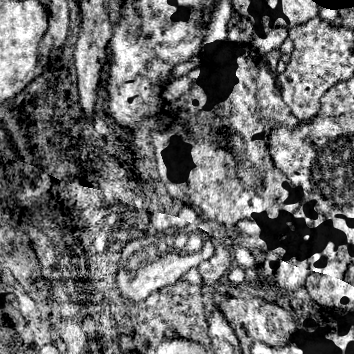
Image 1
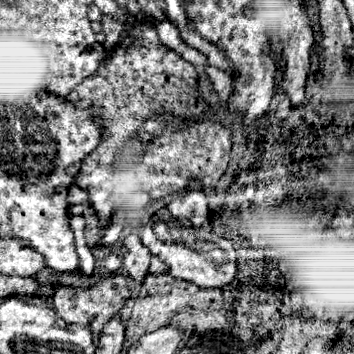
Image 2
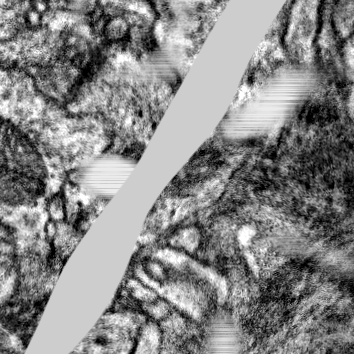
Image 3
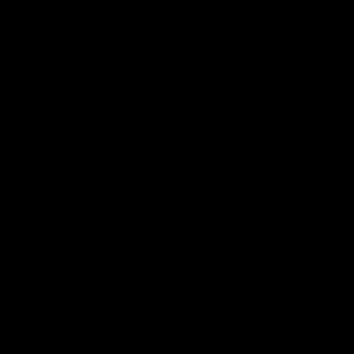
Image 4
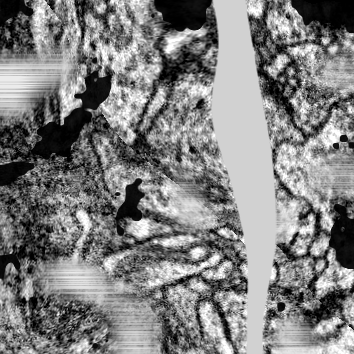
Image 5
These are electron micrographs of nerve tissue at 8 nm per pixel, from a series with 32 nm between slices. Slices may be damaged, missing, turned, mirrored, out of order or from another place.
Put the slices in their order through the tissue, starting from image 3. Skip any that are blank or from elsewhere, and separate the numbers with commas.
3, 5, 1, 2

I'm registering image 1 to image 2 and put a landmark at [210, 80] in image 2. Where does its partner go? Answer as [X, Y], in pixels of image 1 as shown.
[181, 95]

